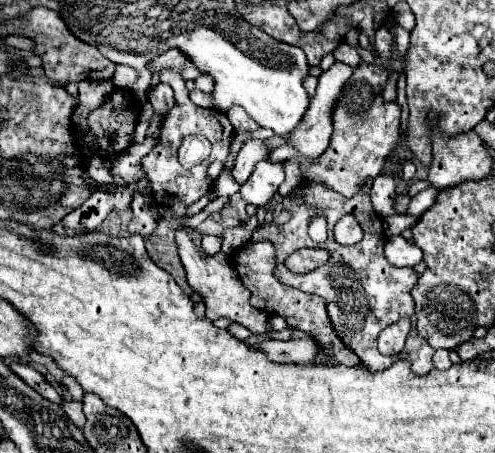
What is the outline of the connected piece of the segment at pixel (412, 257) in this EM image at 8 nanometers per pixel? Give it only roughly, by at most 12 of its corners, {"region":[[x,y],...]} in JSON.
{"region":[[402,236],[386,240],[384,254],[394,266],[416,266],[422,250]]}

